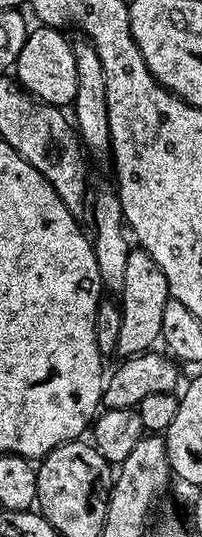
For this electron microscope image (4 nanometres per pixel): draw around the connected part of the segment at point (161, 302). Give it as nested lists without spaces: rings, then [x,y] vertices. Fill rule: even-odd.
[[[139,248],[129,249],[126,256],[126,280],[120,315],[122,316],[122,332],[118,332],[118,344],[116,354],[121,359],[132,358],[136,354],[151,351],[152,346],[161,341],[162,312],[166,308],[170,295],[166,276],[158,264],[154,264],[154,256],[150,256],[145,250]]]

